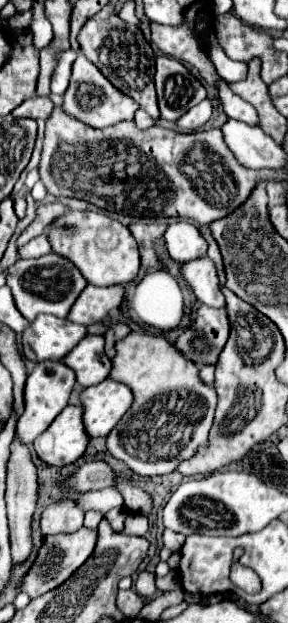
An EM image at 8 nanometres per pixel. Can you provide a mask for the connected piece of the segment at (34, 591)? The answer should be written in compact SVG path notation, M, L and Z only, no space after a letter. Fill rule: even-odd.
M80 527L74 533L56 533L50 537L42 537L42 545L34 559L34 565L24 575L24 579L20 583L20 591L26 593L28 597L38 597L58 585L62 585L92 555L92 551L96 547L96 537L98 537L96 533L98 533L96 529Z

